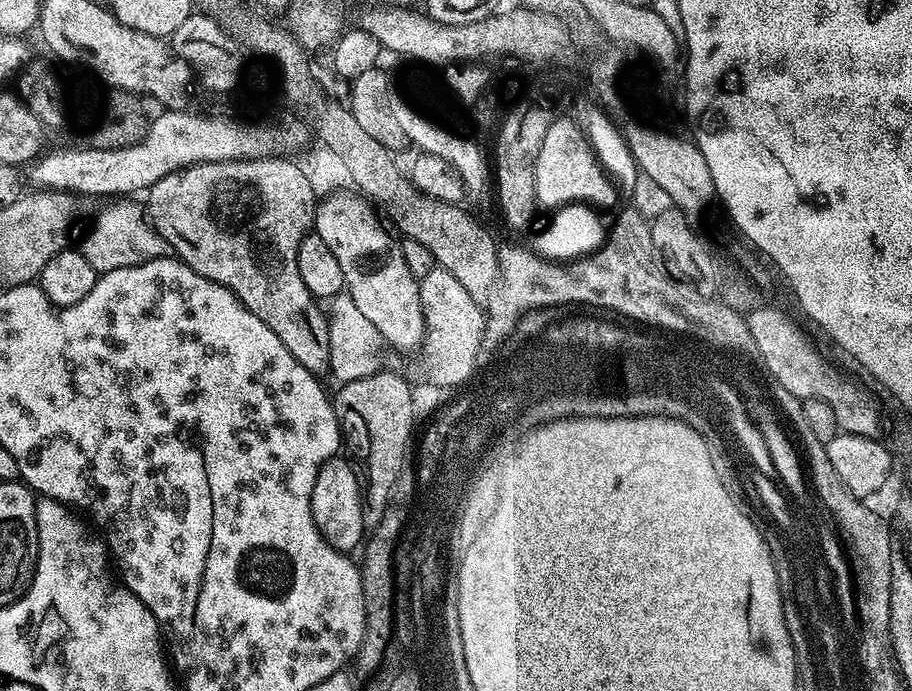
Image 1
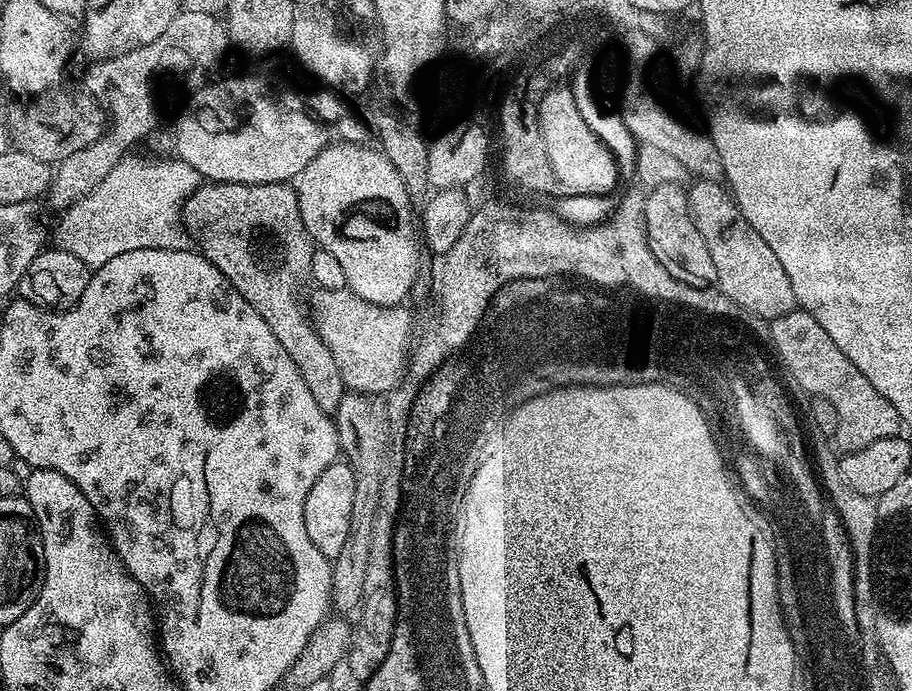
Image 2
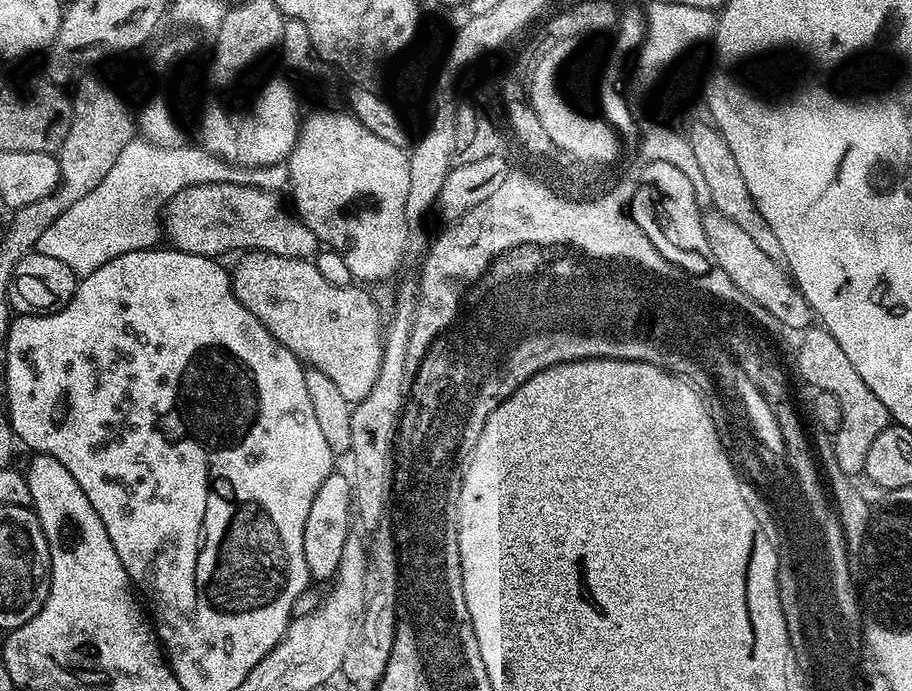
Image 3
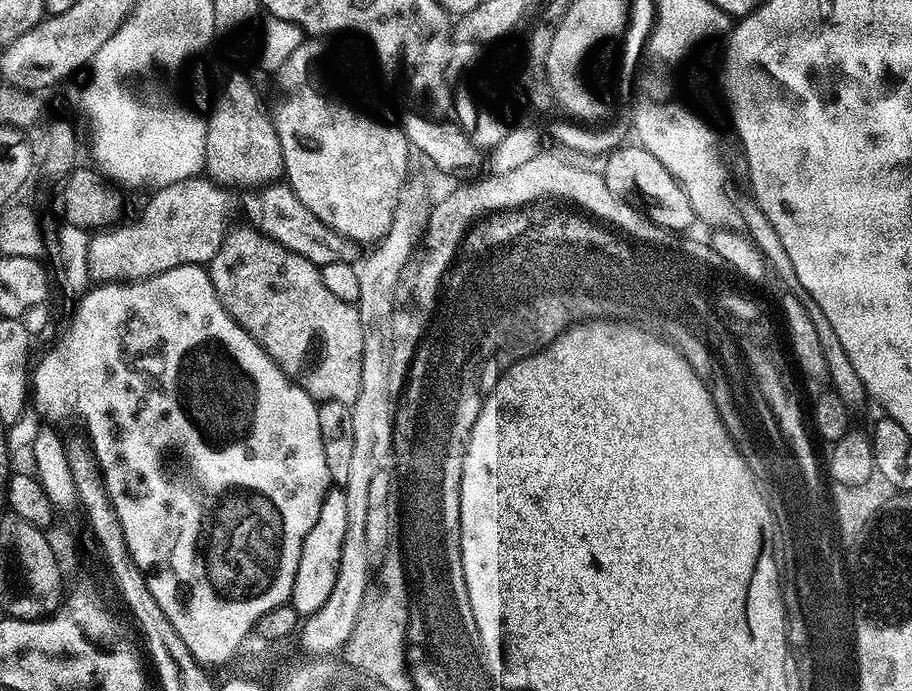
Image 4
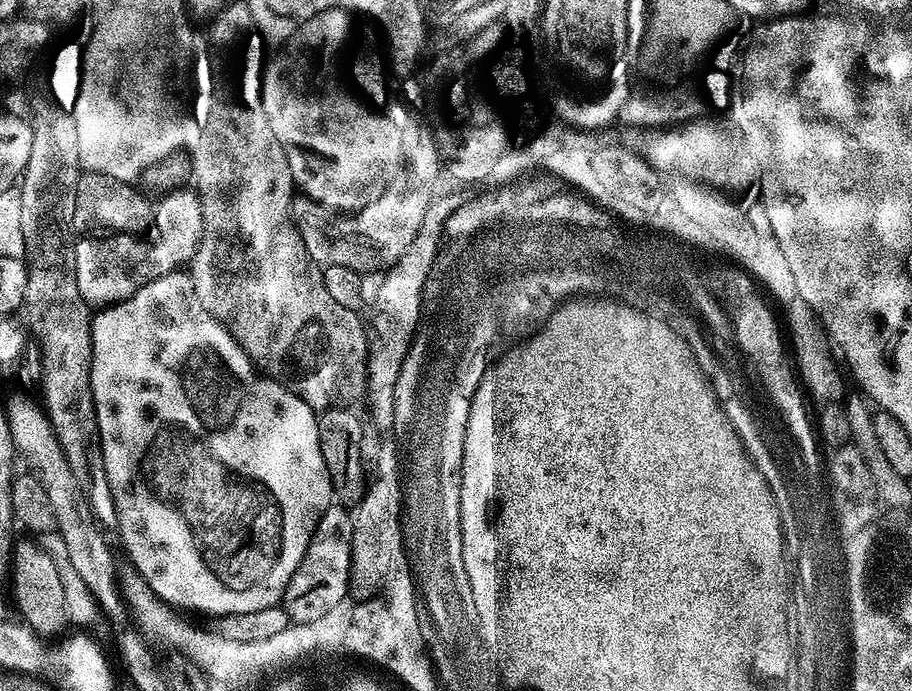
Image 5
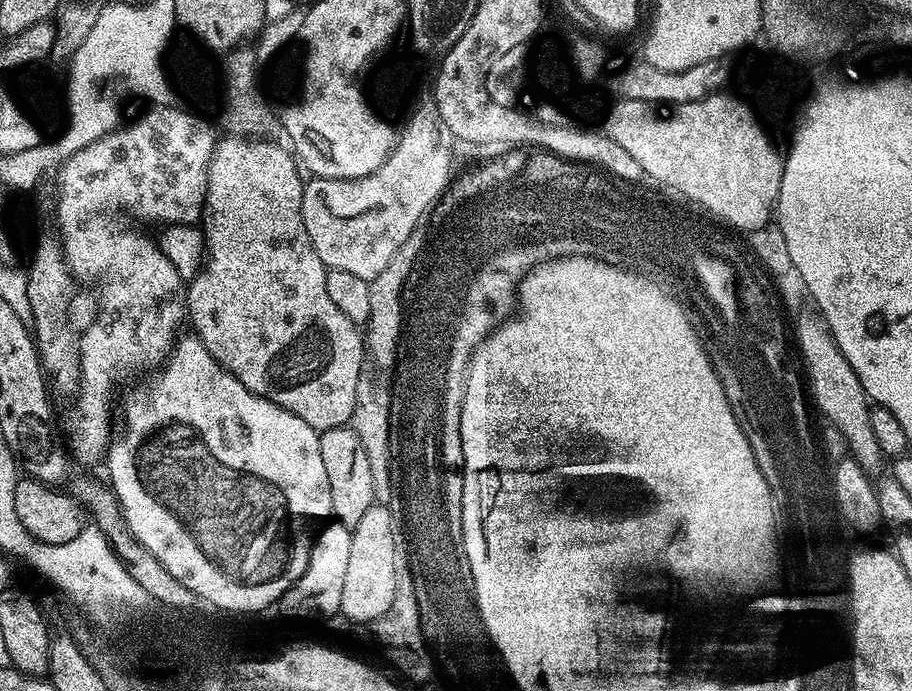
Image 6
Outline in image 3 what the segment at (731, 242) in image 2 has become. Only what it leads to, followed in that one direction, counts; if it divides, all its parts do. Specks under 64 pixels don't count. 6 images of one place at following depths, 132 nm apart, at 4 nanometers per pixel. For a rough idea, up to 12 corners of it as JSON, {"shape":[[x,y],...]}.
{"shape":[[703,215],[715,265],[797,332],[812,308],[736,222]]}

